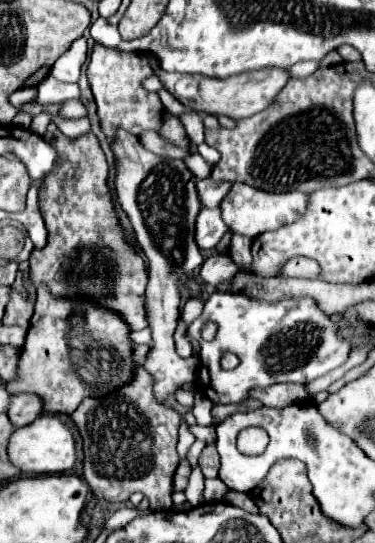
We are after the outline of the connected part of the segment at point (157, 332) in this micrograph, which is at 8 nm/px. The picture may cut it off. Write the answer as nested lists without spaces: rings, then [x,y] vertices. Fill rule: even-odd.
[[[117,129],[115,141],[111,141],[117,167],[117,195],[123,211],[129,215],[137,241],[149,259],[149,283],[145,291],[145,313],[149,313],[149,329],[153,341],[143,367],[155,379],[157,401],[177,391],[181,383],[195,381],[197,359],[181,359],[175,353],[173,333],[179,319],[179,275],[187,269],[195,269],[203,263],[201,251],[195,243],[195,219],[201,209],[195,189],[195,177],[183,161],[165,159],[147,151],[137,137],[125,129]]]

